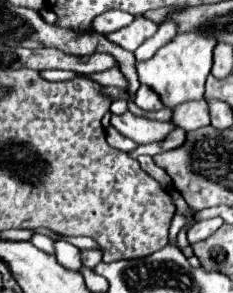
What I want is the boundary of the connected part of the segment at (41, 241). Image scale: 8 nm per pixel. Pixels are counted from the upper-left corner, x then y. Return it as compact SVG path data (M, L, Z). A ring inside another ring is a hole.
M36 234L32 240L30 240L36 248L40 250L46 250L46 254L54 254L54 240L50 236L44 236L44 234Z

